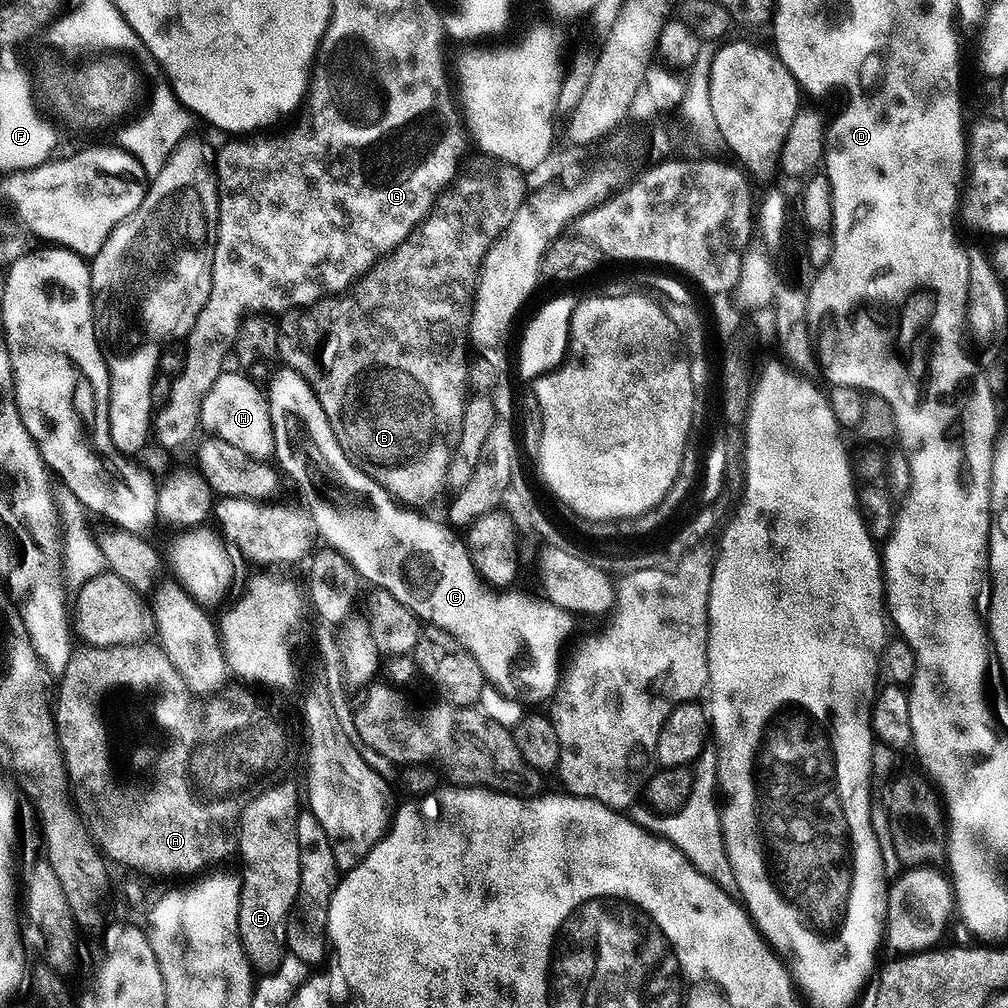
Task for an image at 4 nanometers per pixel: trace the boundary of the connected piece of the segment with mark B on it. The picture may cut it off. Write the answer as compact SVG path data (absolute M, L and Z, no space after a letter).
M484 162L488 164L480 164L477 168L472 168L467 172L467 170L461 171L457 175L456 179L444 189L436 198L436 203L433 204L432 209L428 211L427 216L420 221L419 225L414 229L414 231L405 238L401 244L399 244L393 252L388 253L384 259L380 260L373 266L373 268L368 269L347 292L343 294L337 294L334 296L326 296L323 300L318 300L314 304L307 305L303 310L292 310L283 317L284 321L279 321L278 331L280 337L278 338L278 350L280 351L279 359L283 361L285 365L293 368L298 374L306 380L306 382L313 388L314 394L317 395L318 402L321 403L322 410L326 412L326 418L329 419L330 427L334 432L334 437L338 440L338 445L346 454L347 463L353 464L358 467L361 471L367 473L372 479L376 480L381 484L388 492L396 489L396 493L400 492L399 496L395 499L398 501L402 496L408 496L409 500L424 500L424 496L428 496L428 492L432 492L432 488L436 488L436 480L432 480L432 476L436 476L436 472L440 472L440 468L444 467L444 456L452 456L452 450L456 446L456 437L459 436L462 430L462 418L464 417L464 406L466 403L466 397L469 395L467 387L470 386L470 359L468 360L468 342L470 343L470 309L473 305L474 294L472 291L476 288L476 279L481 279L482 269L485 267L488 251L497 239L502 237L510 226L511 219L518 214L520 207L526 204L526 191L524 192L524 180L526 180L525 173L521 172L518 168L513 168L511 164L506 164L503 162Z

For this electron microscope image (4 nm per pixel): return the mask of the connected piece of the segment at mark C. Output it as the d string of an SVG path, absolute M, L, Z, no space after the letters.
M399 506L396 510L396 516L372 516L372 520L364 520L364 528L324 528L318 534L319 539L323 541L329 548L333 548L338 554L342 554L352 565L361 581L372 583L376 588L384 588L390 594L394 594L394 598L398 598L398 602L402 602L402 606L406 606L413 614L417 616L425 625L446 630L450 634L454 634L454 638L458 638L458 642L462 642L462 646L466 646L466 650L470 650L470 654L477 660L478 666L484 671L484 679L489 685L492 684L504 696L517 696L520 700L545 700L551 701L555 697L558 689L562 684L562 668L560 672L560 656L558 654L558 642L560 640L560 626L563 617L553 605L546 605L531 600L524 592L516 592L517 590L497 590L481 580L480 575L476 572L476 567L472 565L472 559L468 557L468 550L463 539L456 540L456 536L451 527L439 524L436 520L427 520L424 514L413 510L407 506Z

